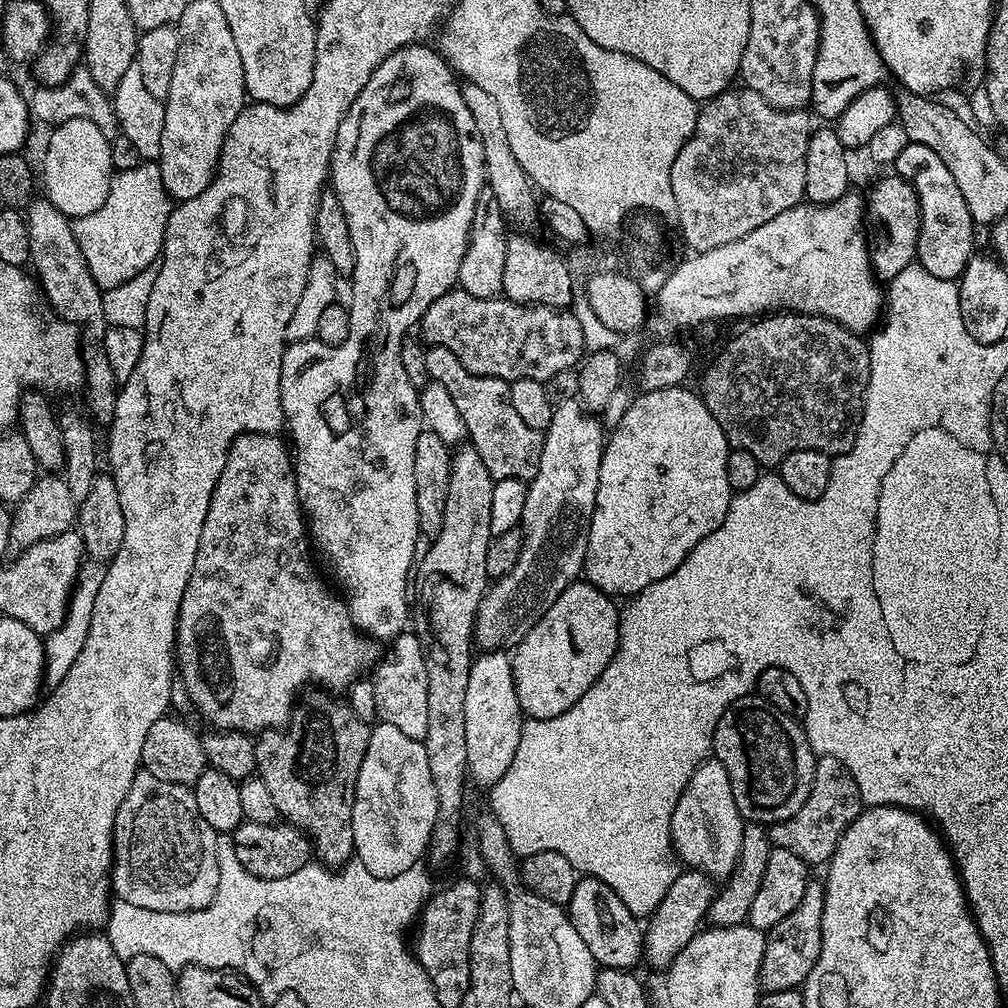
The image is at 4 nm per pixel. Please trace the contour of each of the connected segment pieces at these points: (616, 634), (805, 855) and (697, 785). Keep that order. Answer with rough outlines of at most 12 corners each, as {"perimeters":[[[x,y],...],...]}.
{"perimeters":[[[569,586],[511,653],[520,711],[554,718],[606,670],[617,601]],[[838,758],[817,759],[802,810],[768,828],[773,848],[827,865],[862,811]],[[726,766],[696,767],[674,806],[679,863],[727,878],[745,823]]]}

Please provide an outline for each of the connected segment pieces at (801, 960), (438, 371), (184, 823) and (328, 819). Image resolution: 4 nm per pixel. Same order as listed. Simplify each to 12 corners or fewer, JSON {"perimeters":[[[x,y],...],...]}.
{"perimeters":[[[824,885],[766,934],[765,993],[799,989],[822,950]],[[425,347],[493,480],[531,482],[544,434],[510,403],[509,381],[479,376],[454,350]],[[139,771],[112,831],[111,891],[197,912],[220,889],[195,791]],[[324,690],[255,741],[277,817],[336,870],[372,728]]]}

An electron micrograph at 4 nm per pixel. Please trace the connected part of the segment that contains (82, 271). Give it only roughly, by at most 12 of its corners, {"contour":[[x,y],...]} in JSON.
{"contour":[[26,209],[43,299],[85,341],[110,328],[73,221]]}

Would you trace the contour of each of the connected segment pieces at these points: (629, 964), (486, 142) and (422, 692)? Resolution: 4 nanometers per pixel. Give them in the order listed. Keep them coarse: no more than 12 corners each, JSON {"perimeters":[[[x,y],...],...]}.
{"perimeters":[[[577,879],[566,911],[600,968],[635,969],[644,935],[622,898]],[[460,89],[482,138],[484,179],[513,225],[537,222],[538,196],[522,170],[498,102]],[[415,631],[375,669],[379,719],[426,738],[426,662]]]}

